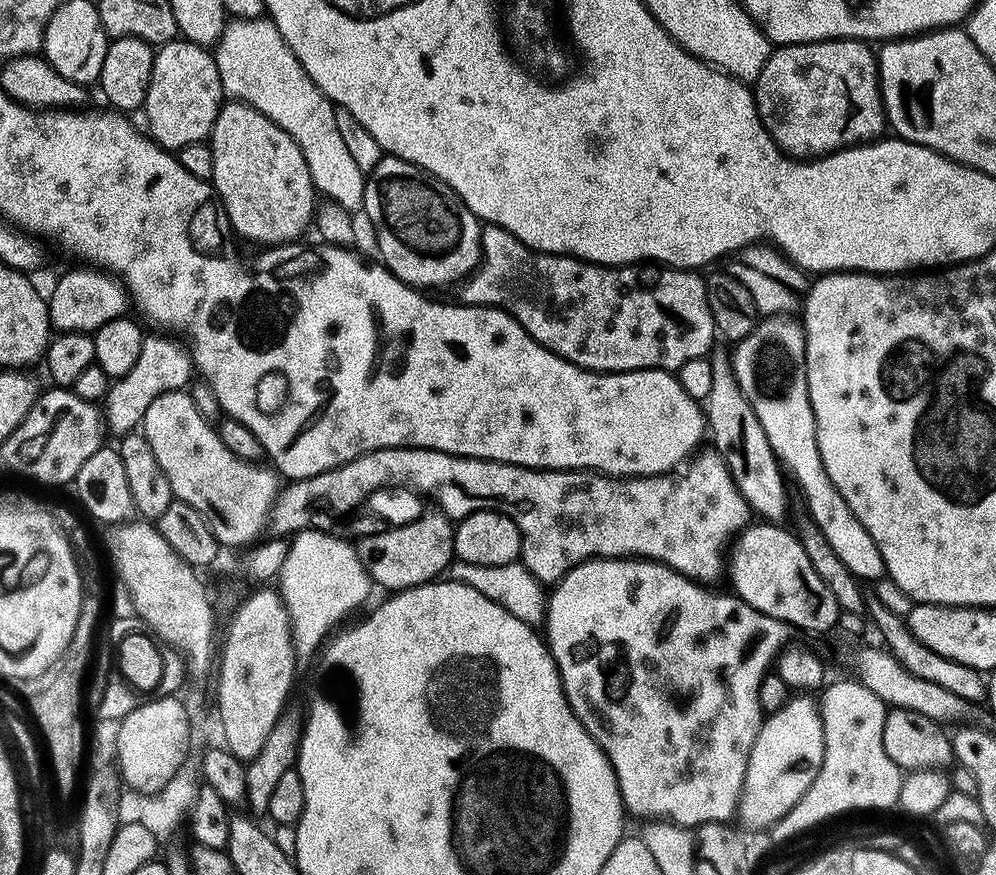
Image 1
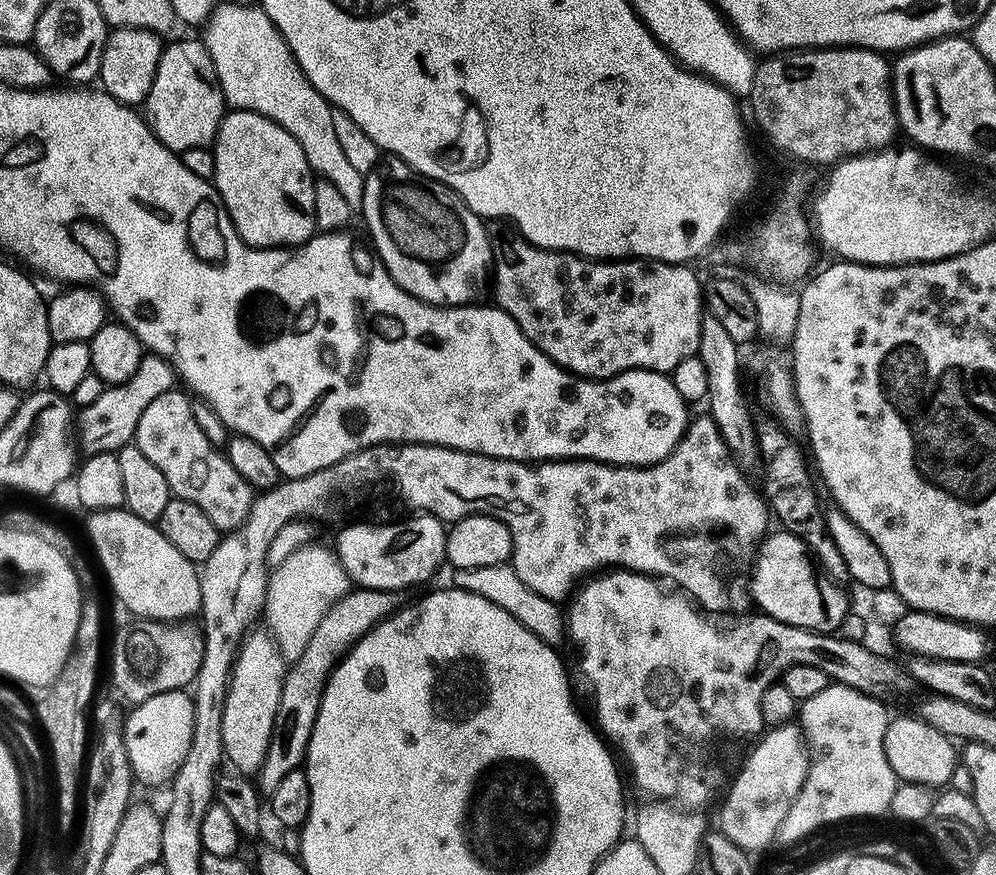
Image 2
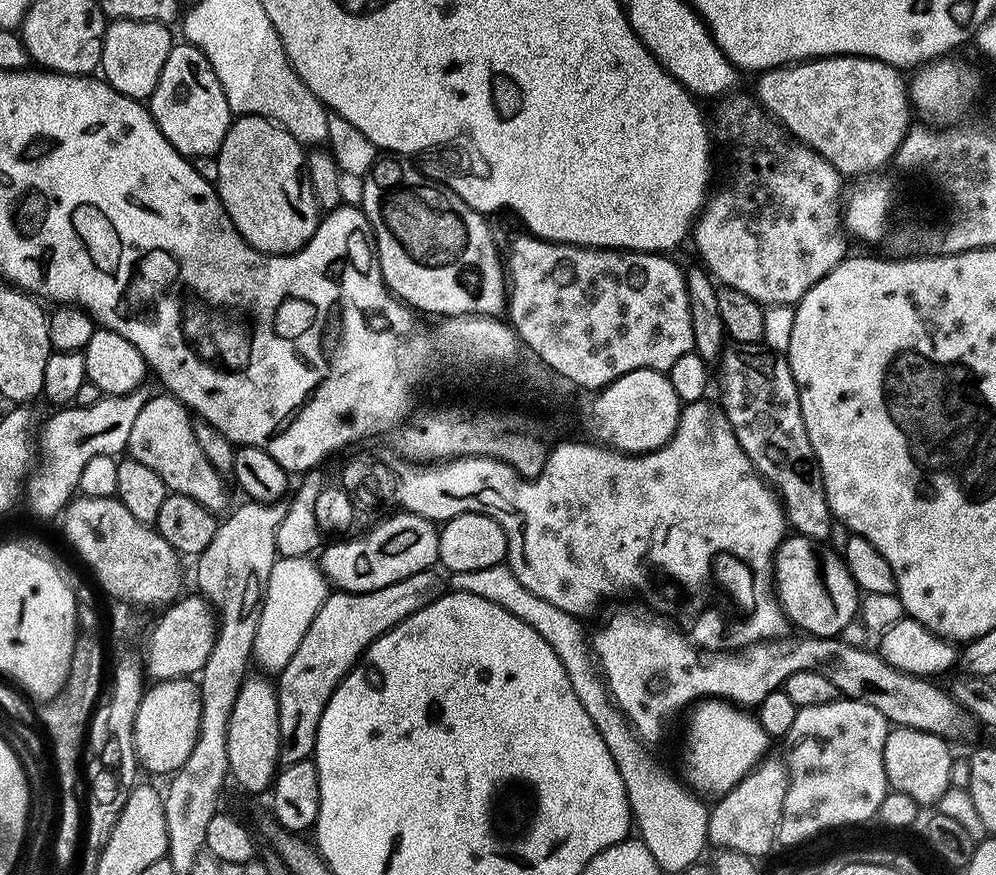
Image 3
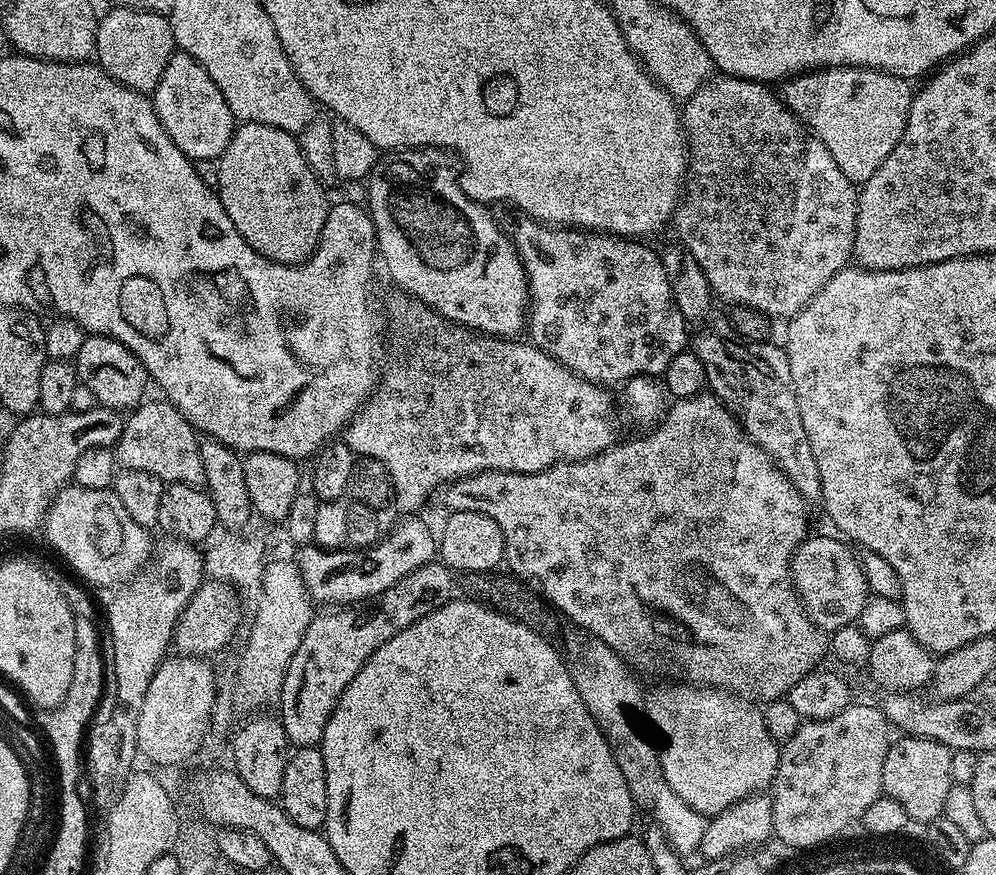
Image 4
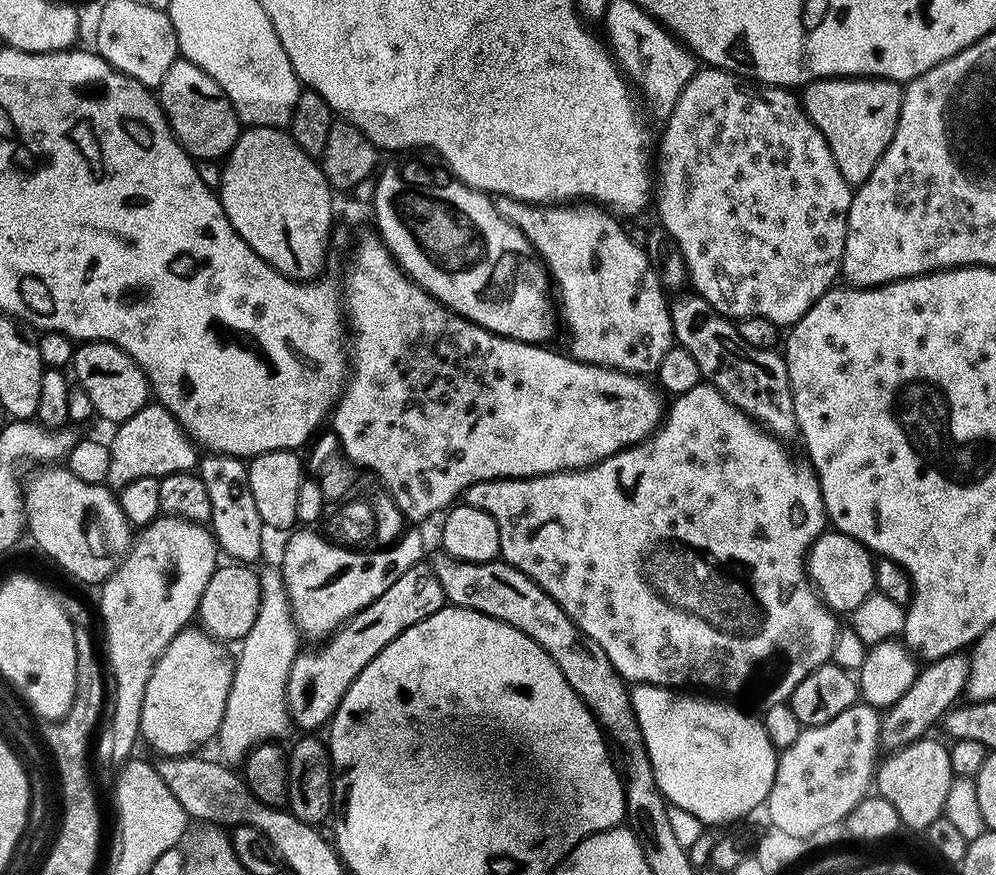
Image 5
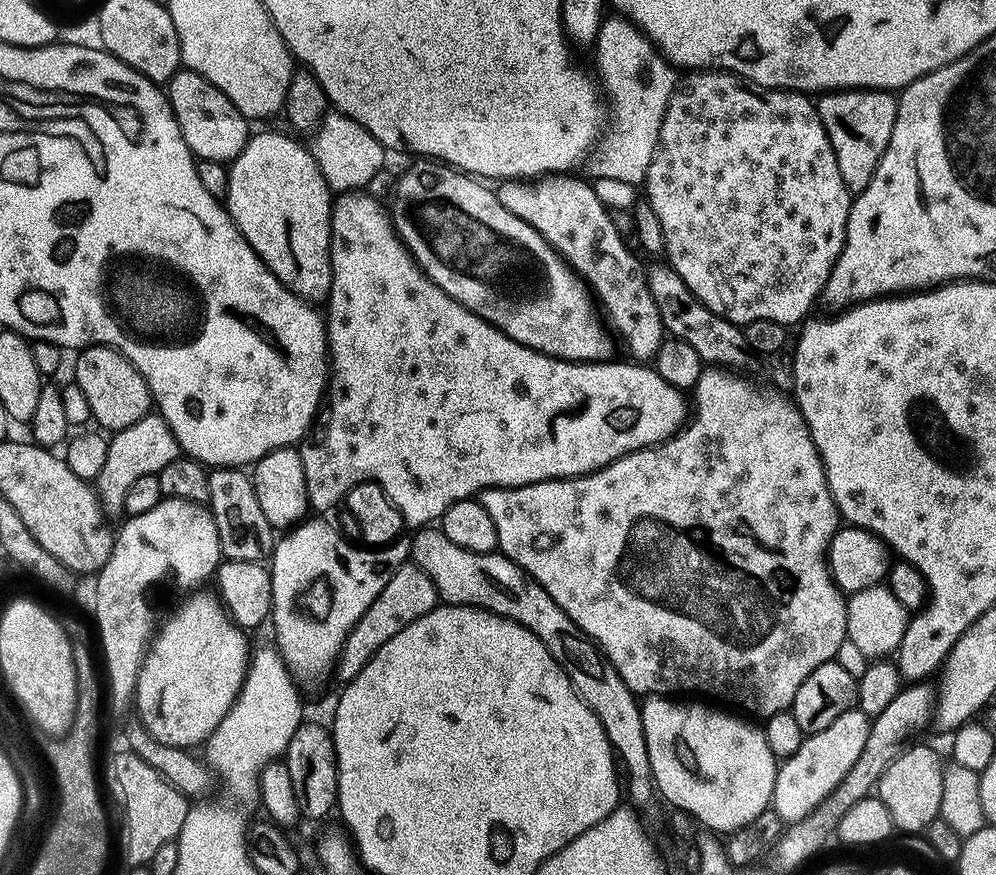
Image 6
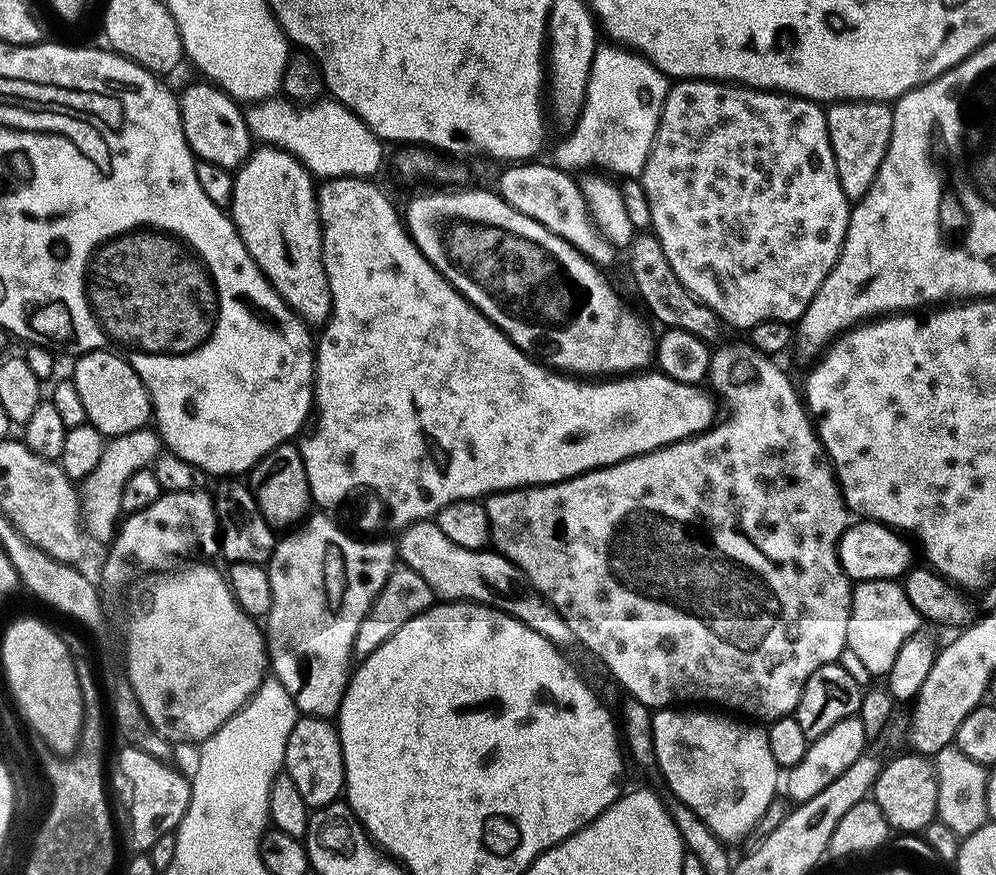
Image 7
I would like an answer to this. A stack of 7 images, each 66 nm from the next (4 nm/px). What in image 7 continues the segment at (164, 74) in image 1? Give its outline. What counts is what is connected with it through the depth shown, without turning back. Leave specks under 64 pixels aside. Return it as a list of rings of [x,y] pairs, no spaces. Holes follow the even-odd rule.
[[[211,82],[192,84],[183,93],[179,93],[180,117],[186,142],[192,148],[193,156],[206,164],[217,164],[229,170],[235,170],[252,155],[254,141],[248,133],[241,105],[217,88]]]

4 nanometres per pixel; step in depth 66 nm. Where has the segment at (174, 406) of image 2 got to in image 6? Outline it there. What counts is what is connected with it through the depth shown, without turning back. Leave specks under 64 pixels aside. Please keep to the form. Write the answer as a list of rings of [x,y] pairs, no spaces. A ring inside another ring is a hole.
[[[159,414],[143,416],[141,420],[134,422],[134,426],[126,426],[120,432],[111,433],[106,450],[106,466],[102,466],[102,474],[98,474],[94,481],[103,511],[109,517],[119,517],[123,513],[130,485],[137,478],[156,475],[162,470],[162,466],[170,466],[170,462],[174,462],[180,455],[180,443]]]

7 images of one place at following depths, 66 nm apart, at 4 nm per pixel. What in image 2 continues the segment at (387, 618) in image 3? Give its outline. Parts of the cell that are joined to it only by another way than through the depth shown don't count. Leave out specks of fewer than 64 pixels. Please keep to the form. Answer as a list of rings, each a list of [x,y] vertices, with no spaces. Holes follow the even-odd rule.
[[[353,587],[330,608],[326,618],[322,618],[322,622],[318,624],[318,630],[314,630],[314,638],[310,638],[306,650],[285,671],[282,698],[278,702],[274,718],[270,746],[258,773],[258,788],[265,797],[271,798],[274,790],[278,790],[278,785],[286,778],[286,774],[290,774],[307,761],[310,734],[318,718],[318,706],[322,702],[324,684],[332,669],[339,664],[352,645],[357,644],[370,629],[381,624],[401,607],[400,596],[399,591]]]

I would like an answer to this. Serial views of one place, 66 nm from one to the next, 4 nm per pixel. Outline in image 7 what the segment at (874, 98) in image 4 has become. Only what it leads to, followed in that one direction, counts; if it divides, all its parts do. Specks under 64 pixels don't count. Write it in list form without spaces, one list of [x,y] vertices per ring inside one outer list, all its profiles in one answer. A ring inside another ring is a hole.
[[[842,100],[829,103],[826,111],[828,113],[828,133],[838,166],[838,182],[842,182],[842,190],[848,201],[855,202],[868,193],[878,174],[878,166],[882,166],[882,158],[886,158],[886,150],[892,133],[892,109],[887,103],[878,100]]]

